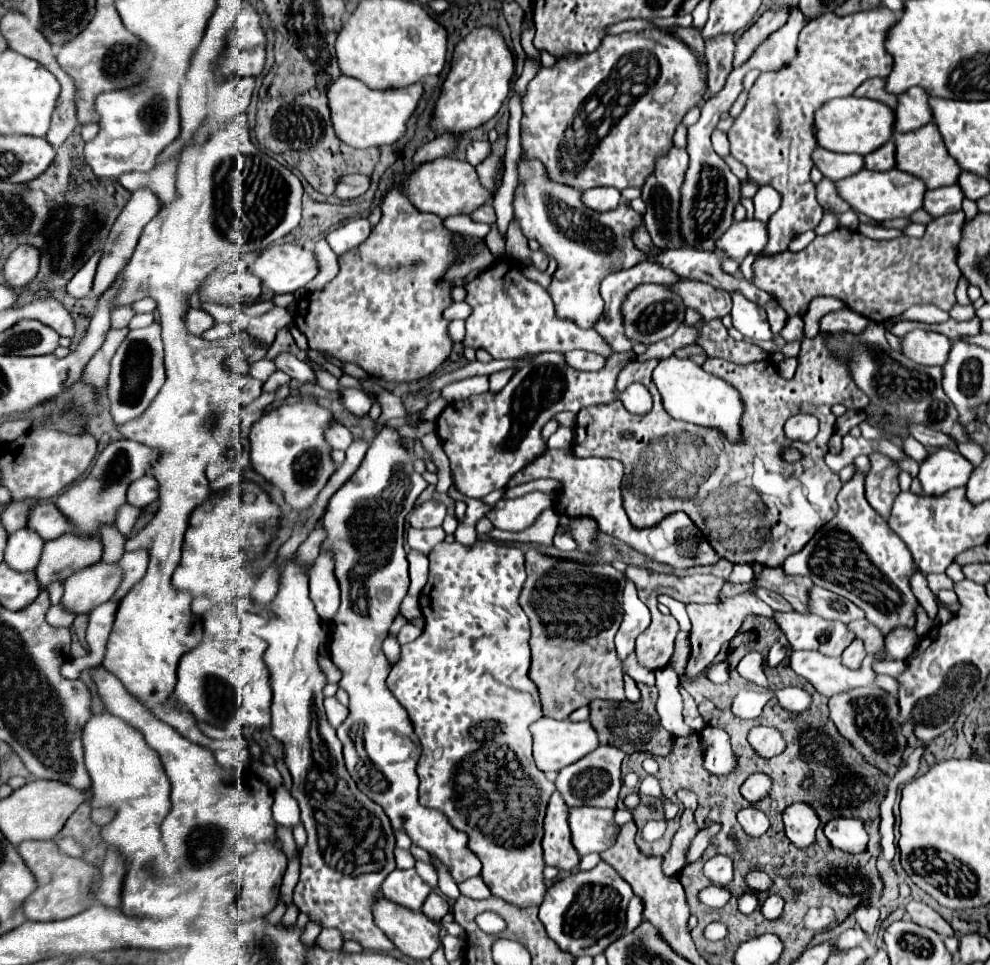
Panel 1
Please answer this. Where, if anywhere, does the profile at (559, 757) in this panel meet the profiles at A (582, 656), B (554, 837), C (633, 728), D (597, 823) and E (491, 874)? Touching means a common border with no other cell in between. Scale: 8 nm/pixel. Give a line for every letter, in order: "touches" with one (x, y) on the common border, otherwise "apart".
A: touches (554, 718)
B: apart
C: touches (595, 731)
D: apart
E: touches (532, 746)

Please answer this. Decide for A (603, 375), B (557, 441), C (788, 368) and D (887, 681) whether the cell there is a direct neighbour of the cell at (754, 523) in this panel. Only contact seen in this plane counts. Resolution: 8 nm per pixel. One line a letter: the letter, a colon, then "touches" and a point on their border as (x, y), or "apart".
A: touches (597, 404)
B: touches (573, 437)
C: touches (783, 377)
D: apart

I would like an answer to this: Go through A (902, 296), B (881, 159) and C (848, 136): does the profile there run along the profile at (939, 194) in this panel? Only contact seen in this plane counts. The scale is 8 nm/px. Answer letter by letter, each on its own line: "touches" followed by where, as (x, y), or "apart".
A: touches (948, 212)
B: apart
C: apart

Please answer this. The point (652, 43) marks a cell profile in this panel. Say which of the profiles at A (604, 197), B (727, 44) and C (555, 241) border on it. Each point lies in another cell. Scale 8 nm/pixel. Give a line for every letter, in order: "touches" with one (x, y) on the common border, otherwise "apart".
A: touches (604, 185)
B: touches (707, 75)
C: touches (549, 175)

